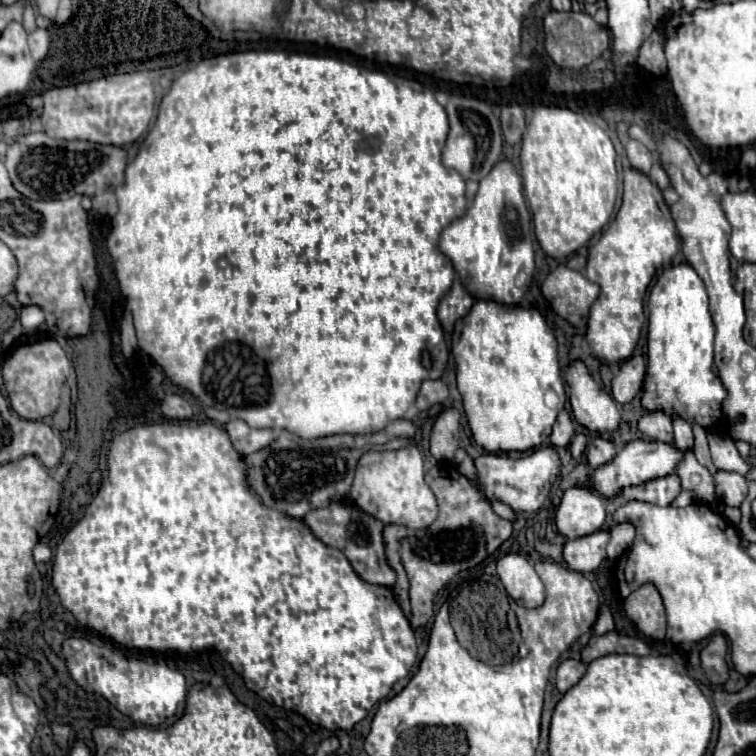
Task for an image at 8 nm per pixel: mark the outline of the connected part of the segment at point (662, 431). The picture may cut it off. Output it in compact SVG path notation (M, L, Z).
M662 412L642 414L638 422L638 430L652 442L674 442L672 420Z

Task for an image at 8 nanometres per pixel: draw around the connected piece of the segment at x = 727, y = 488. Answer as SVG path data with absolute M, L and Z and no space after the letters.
M716 472L716 494L726 506L740 508L742 500L748 496L748 482L736 472Z

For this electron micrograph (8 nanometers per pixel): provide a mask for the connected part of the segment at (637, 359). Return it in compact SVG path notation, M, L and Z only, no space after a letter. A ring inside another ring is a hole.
M634 354L622 362L618 376L612 380L612 396L620 404L628 404L640 392L646 374L646 362L642 354Z

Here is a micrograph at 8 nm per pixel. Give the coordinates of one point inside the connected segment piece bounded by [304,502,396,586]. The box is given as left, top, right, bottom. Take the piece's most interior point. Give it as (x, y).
(359, 536)

